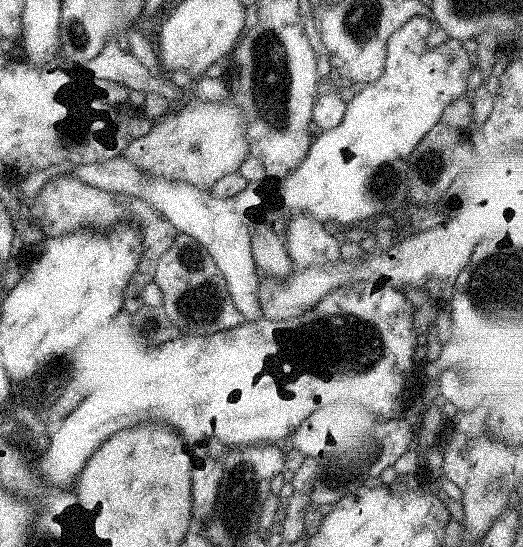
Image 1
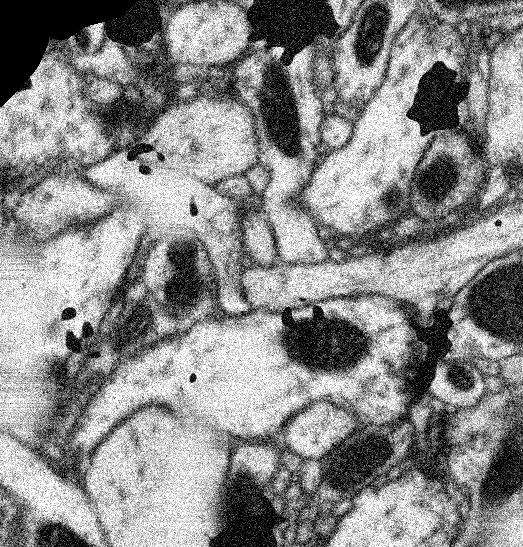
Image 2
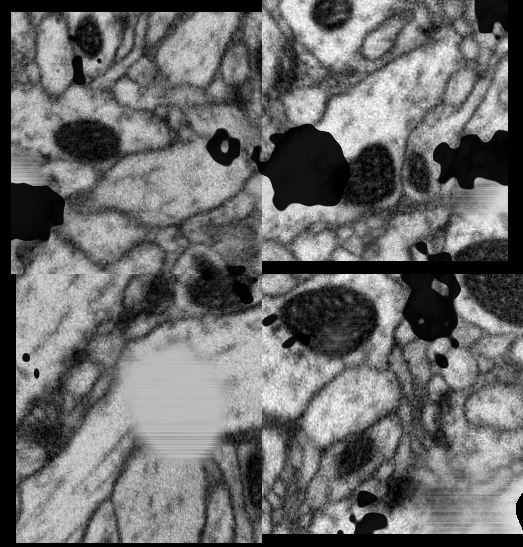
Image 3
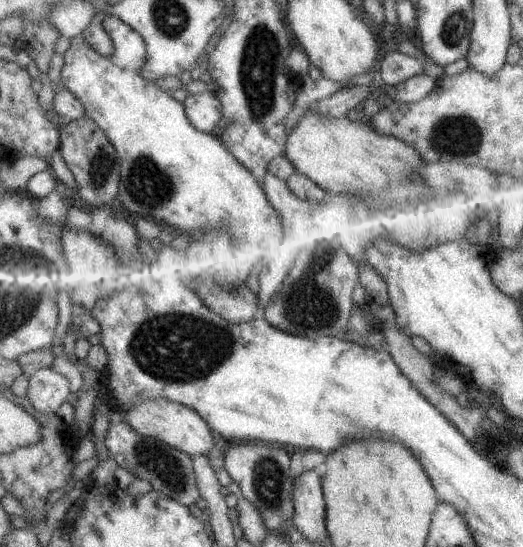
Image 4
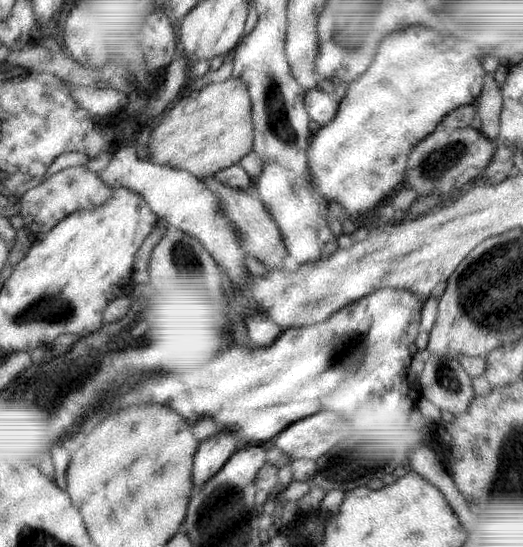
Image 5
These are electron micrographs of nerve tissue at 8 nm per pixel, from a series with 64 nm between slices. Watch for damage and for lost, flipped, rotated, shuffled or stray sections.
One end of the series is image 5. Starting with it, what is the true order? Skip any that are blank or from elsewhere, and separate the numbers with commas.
5, 2, 1, 4, 3

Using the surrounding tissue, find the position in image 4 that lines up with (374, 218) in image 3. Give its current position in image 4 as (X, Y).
(145, 229)

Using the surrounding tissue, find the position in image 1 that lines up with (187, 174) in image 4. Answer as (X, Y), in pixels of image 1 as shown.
(343, 175)

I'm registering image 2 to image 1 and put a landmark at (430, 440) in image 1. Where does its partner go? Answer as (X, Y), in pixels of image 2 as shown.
(434, 439)

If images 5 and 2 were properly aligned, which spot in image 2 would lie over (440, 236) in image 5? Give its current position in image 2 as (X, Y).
(442, 259)

